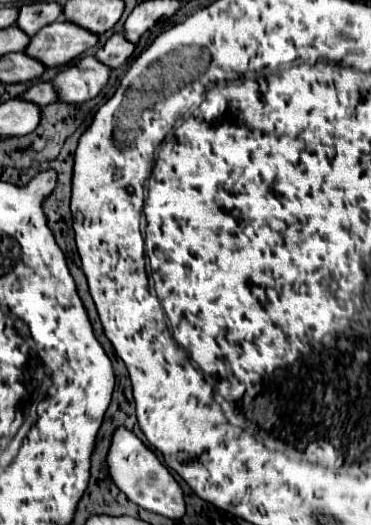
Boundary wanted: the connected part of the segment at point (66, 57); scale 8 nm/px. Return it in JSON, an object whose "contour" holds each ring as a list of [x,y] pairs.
{"contour":[[[57,19],[55,23],[49,23],[47,27],[39,29],[31,37],[23,53],[43,63],[45,67],[59,67],[73,61],[81,53],[93,49],[95,45],[97,35],[83,31],[81,27],[75,27],[65,19]]]}

